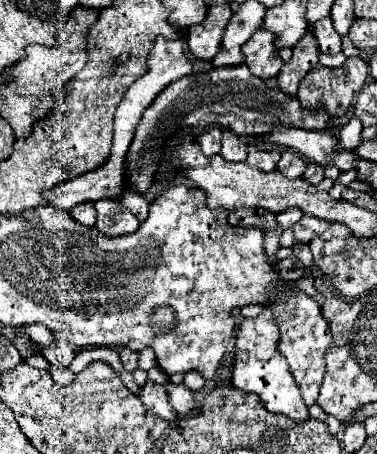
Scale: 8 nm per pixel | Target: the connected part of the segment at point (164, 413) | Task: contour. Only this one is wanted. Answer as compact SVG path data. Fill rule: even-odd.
M146 382L142 386L142 396L140 400L144 402L144 406L148 406L154 414L158 414L160 418L164 420L170 420L174 422L176 420L176 410L170 406L168 402L168 394L166 394L166 388L164 386L158 386L154 382Z

